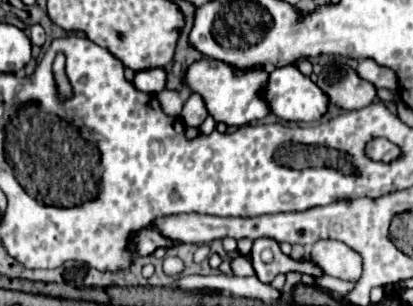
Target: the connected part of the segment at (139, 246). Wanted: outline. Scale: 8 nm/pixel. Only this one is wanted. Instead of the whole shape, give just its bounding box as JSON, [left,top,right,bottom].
[130,229,176,255]

